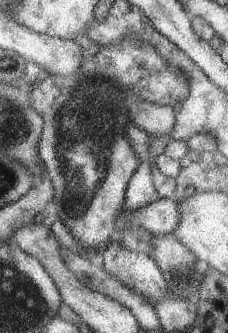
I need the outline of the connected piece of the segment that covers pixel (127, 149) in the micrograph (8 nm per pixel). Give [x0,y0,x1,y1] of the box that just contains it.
[30,33,189,252]

